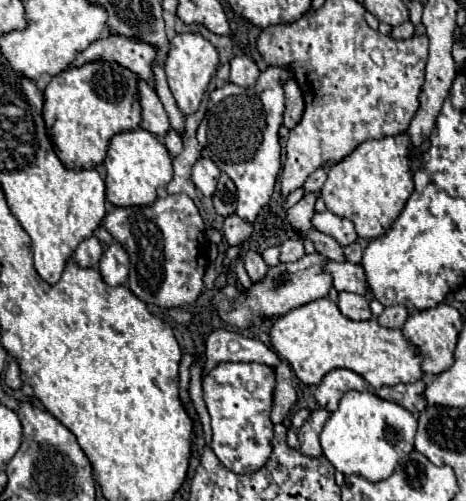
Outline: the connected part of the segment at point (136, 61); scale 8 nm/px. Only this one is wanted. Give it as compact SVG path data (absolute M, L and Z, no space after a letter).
M106 36L92 42L86 50L82 50L70 64L70 68L96 60L118 62L120 66L132 70L142 80L150 82L150 86L154 86L154 76L150 74L150 62L154 60L154 50L150 50L150 46L142 46L140 42L130 42L128 38Z

